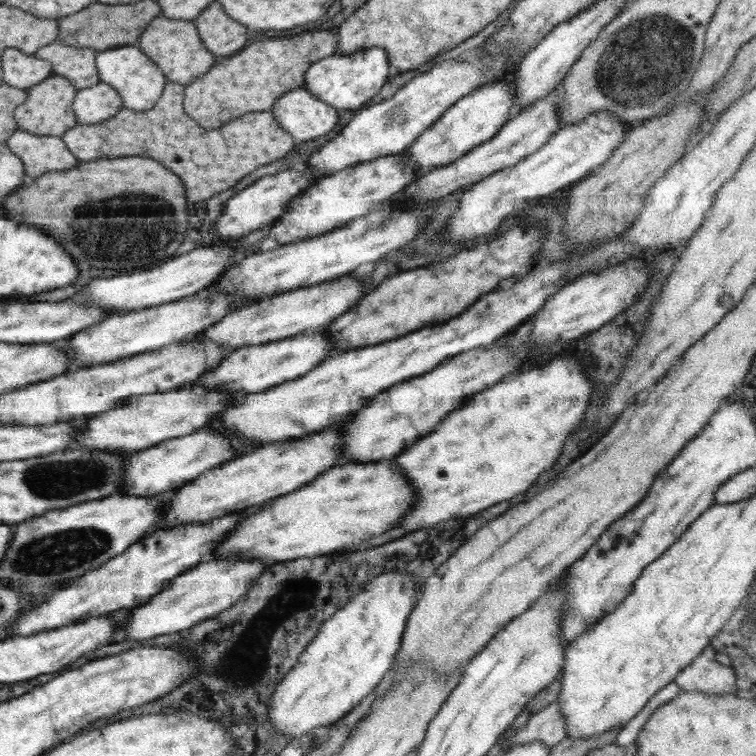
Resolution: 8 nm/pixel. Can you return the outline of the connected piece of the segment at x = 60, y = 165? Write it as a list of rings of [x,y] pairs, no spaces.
[[[17,128],[4,143],[24,163],[24,184],[34,182],[44,173],[79,165],[61,136],[40,136]]]

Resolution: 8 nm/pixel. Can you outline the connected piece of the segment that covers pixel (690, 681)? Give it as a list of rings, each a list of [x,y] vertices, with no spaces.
[[[708,645],[699,655],[684,669],[682,669],[673,680],[680,686],[682,691],[705,692],[706,694],[735,694],[737,691],[735,670],[732,667],[722,665],[715,659],[717,652],[714,647]]]

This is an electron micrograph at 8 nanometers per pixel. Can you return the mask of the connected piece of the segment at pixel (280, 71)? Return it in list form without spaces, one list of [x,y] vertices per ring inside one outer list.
[[[308,32],[294,38],[272,38],[254,42],[232,58],[212,66],[208,74],[186,86],[184,110],[200,126],[214,130],[240,118],[246,112],[270,110],[283,94],[302,87],[308,66],[336,52],[336,42],[330,32]]]

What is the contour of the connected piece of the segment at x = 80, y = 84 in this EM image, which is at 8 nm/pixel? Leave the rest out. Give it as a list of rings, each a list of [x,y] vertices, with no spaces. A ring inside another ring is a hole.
[[[56,40],[33,54],[48,61],[54,75],[73,82],[76,90],[84,90],[100,82],[95,65],[97,52],[91,48],[72,48]]]

